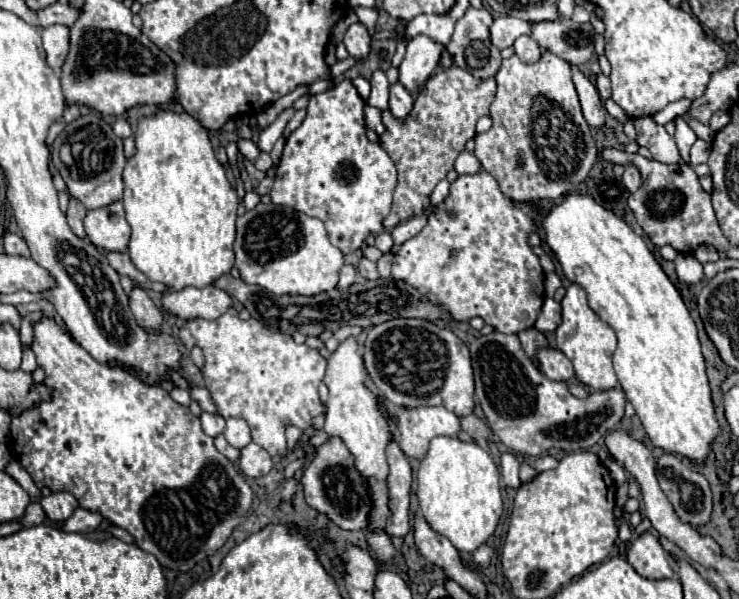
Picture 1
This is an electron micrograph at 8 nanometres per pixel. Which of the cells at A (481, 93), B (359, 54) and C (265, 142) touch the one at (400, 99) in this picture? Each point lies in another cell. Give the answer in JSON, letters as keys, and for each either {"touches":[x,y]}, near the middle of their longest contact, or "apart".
{"A":{"touches":[406,116]},"B":"apart","C":"apart"}

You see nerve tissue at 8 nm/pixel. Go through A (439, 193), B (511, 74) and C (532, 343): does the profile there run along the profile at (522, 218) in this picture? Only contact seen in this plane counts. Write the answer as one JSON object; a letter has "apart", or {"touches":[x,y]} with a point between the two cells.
{"A":{"touches":[445,197]},"B":{"touches":[500,188]},"C":{"touches":[524,329]}}

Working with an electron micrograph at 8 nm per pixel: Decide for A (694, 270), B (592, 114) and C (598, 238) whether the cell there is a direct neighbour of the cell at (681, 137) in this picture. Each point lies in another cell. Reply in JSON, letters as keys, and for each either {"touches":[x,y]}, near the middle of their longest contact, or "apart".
{"A":"apart","B":"apart","C":"apart"}

